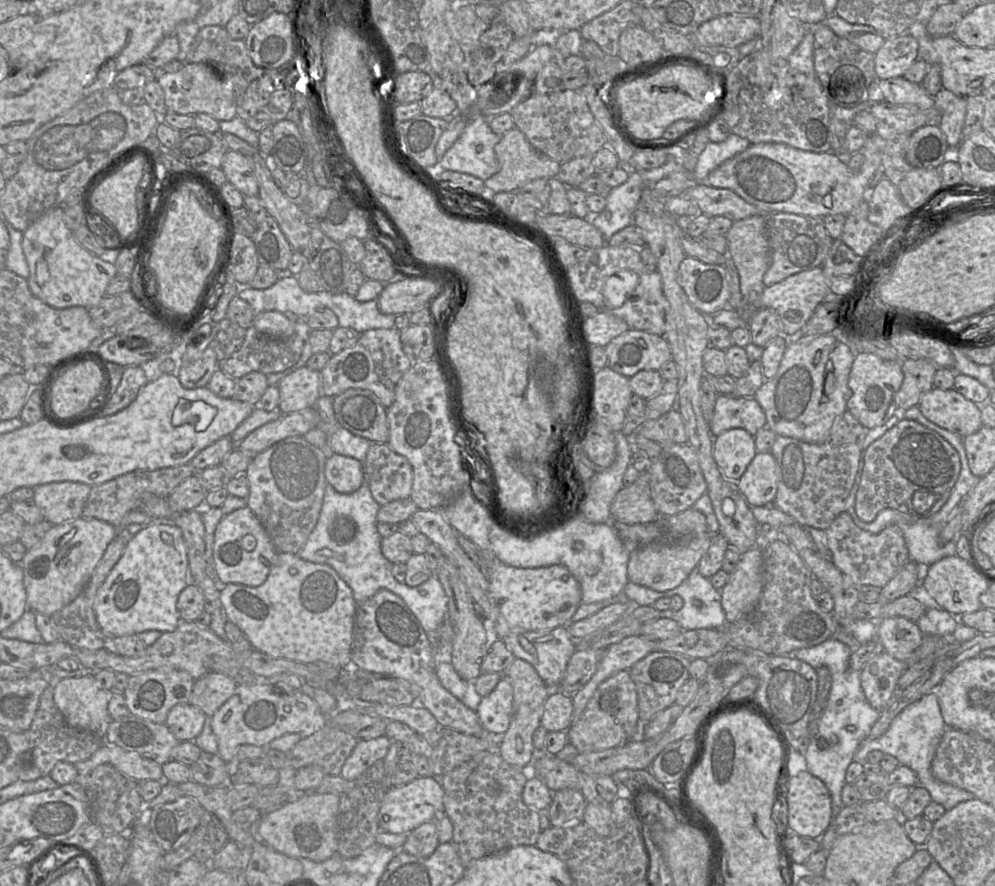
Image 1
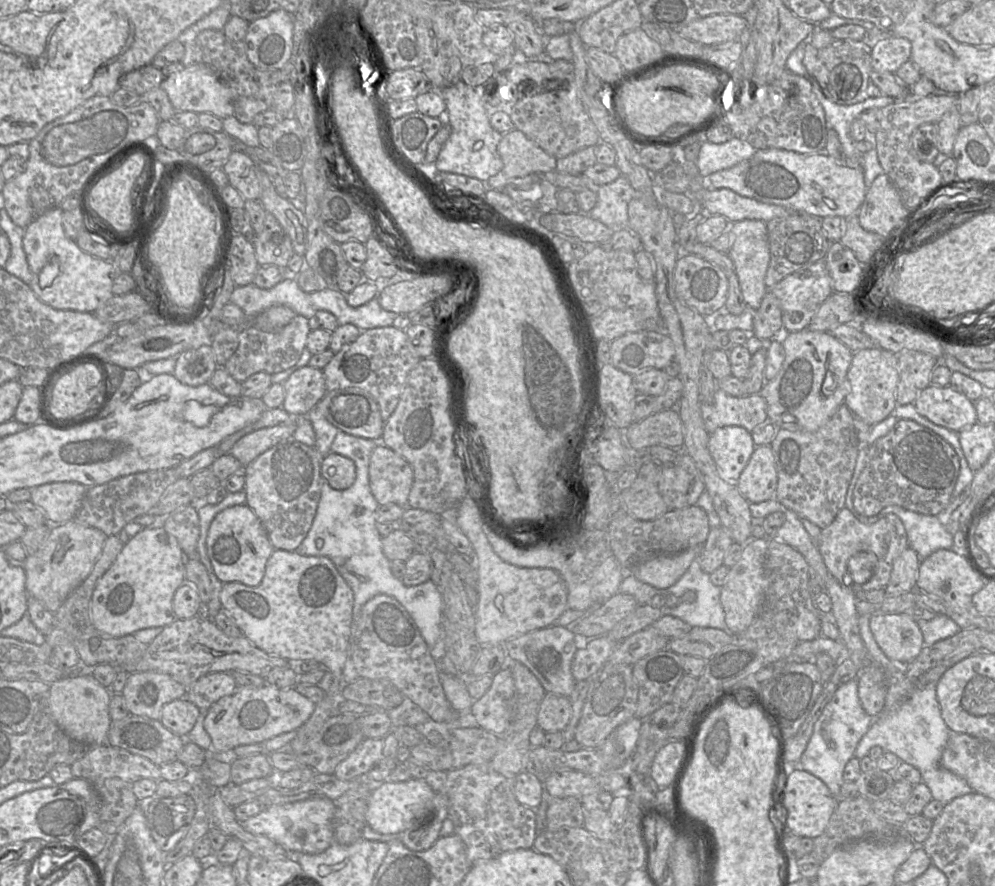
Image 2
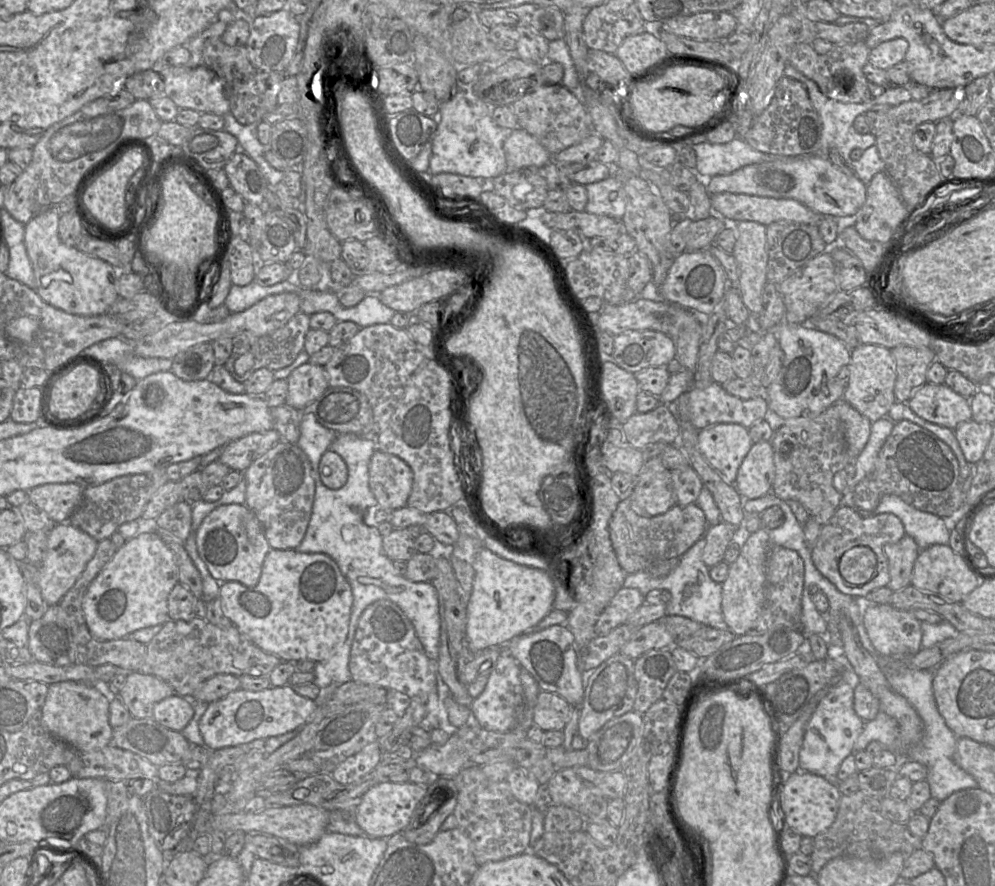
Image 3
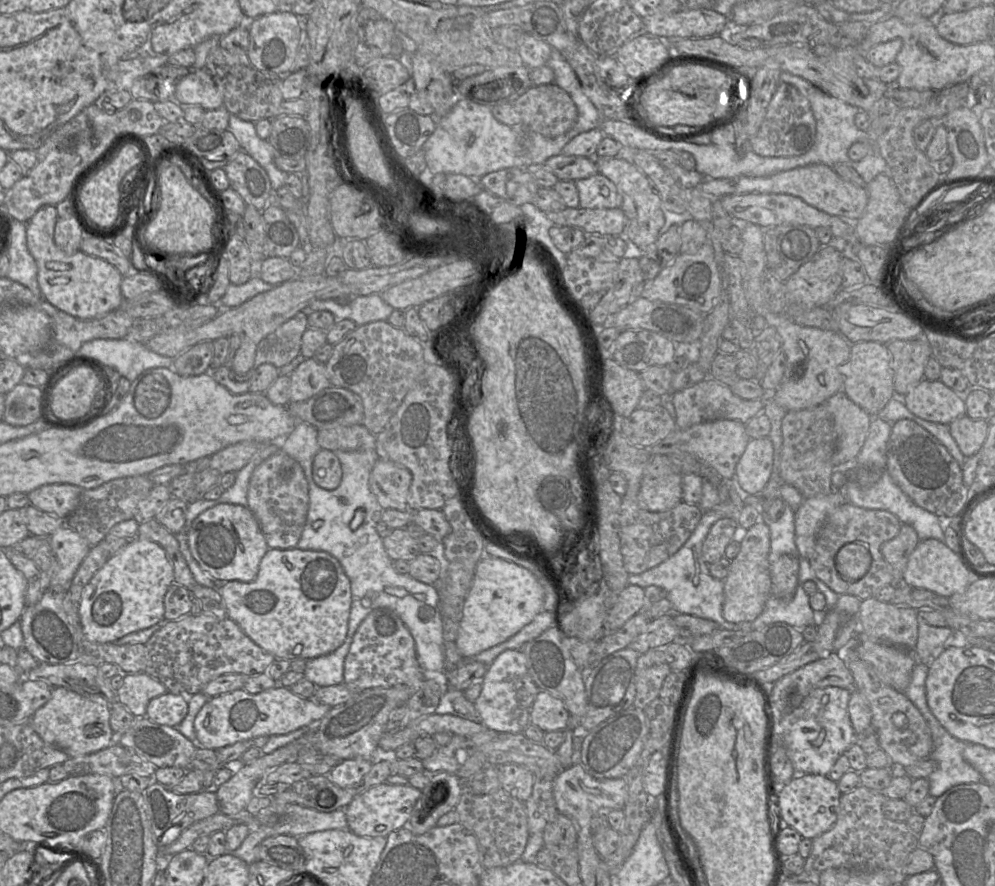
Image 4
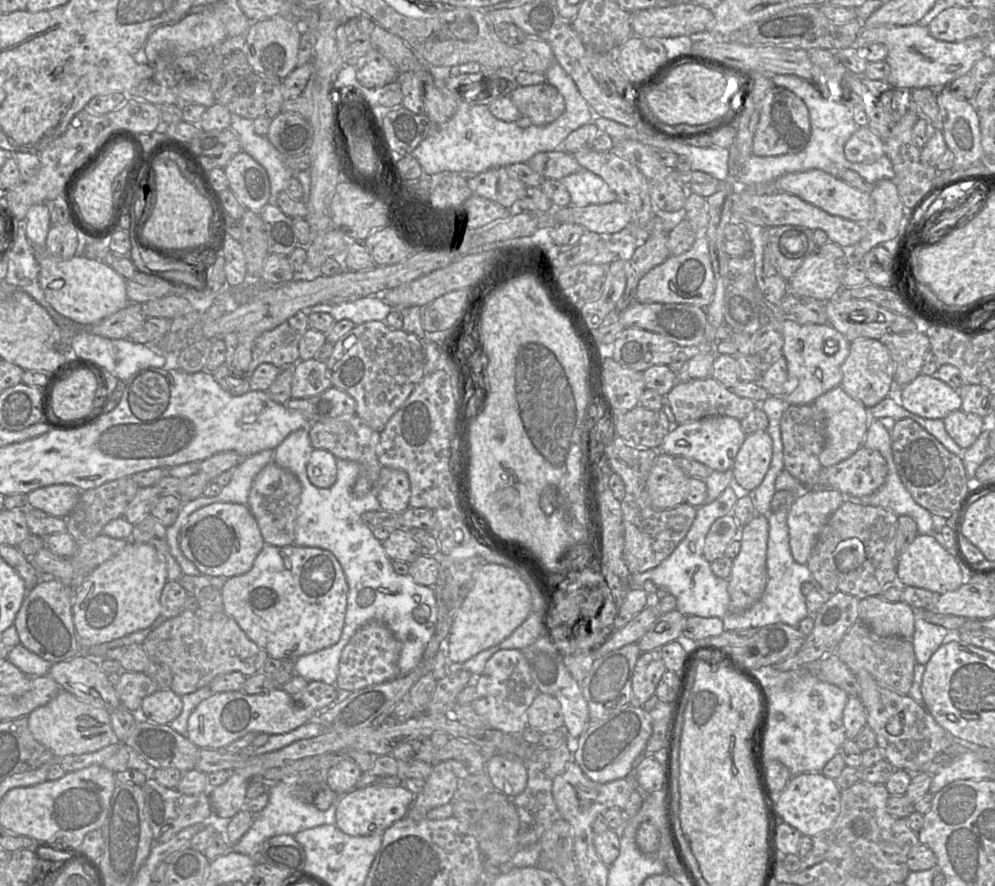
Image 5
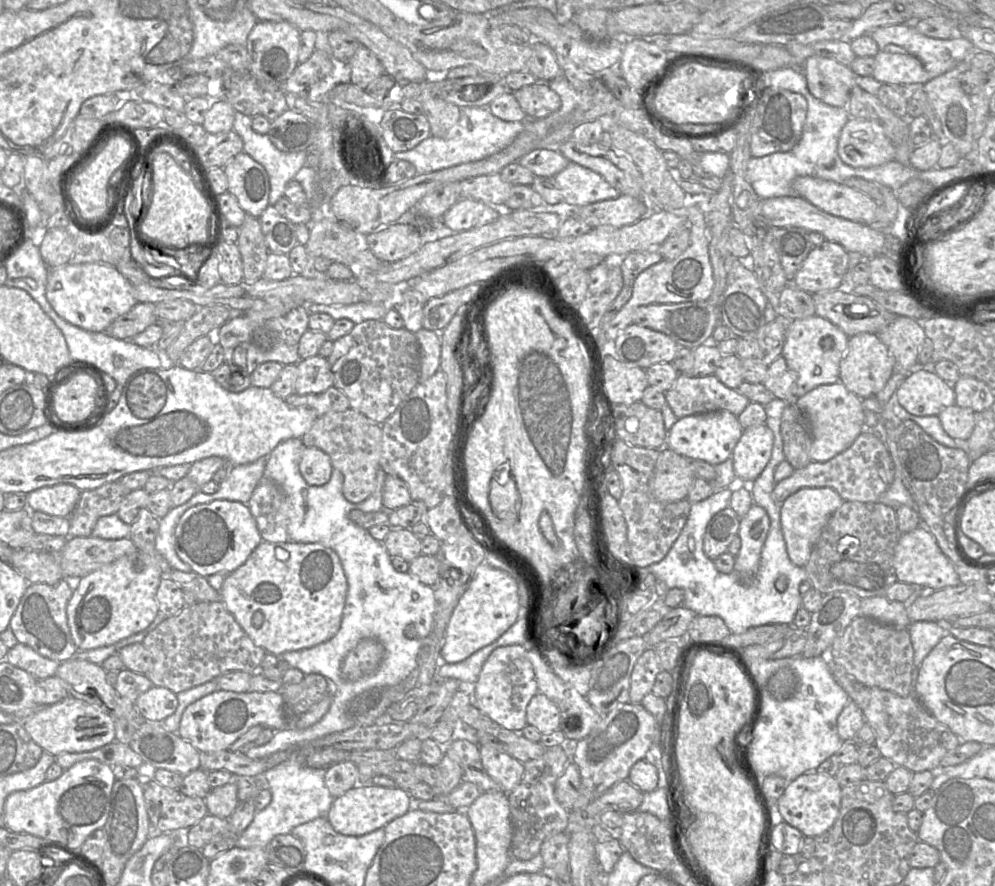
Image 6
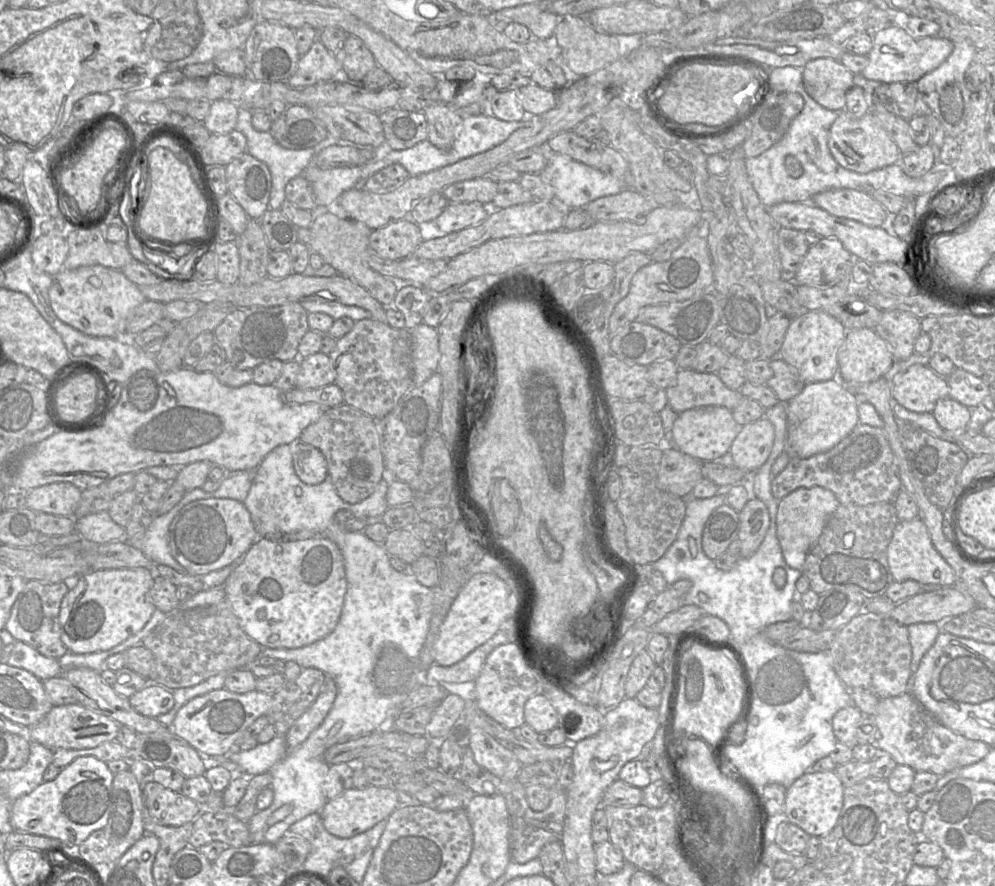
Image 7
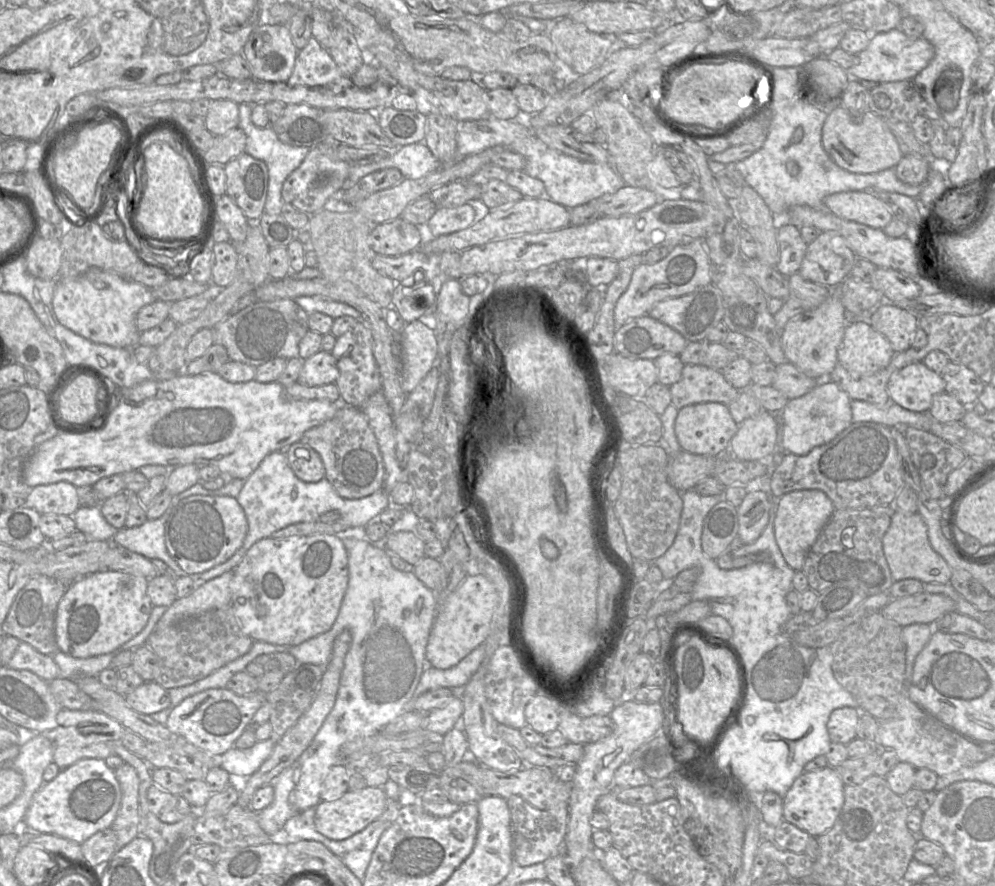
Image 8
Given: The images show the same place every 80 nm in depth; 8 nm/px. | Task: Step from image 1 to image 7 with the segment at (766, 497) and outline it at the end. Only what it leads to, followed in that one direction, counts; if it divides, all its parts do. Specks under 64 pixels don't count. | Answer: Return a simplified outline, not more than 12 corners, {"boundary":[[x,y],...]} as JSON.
{"boundary":[[765,416],[740,427],[729,450],[746,473],[767,461],[774,427]]}

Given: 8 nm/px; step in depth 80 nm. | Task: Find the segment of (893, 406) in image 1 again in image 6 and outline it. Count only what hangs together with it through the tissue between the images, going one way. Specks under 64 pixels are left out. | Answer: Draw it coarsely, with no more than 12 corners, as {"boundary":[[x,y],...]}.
{"boundary":[[876,333],[849,337],[840,382],[874,397],[894,372]]}

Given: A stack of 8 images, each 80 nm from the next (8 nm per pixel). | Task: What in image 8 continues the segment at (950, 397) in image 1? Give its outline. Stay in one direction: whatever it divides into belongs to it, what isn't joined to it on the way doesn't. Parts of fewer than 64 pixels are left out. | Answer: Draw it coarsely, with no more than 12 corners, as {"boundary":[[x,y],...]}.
{"boundary":[[923,361],[892,373],[891,402],[928,412],[945,381]]}

